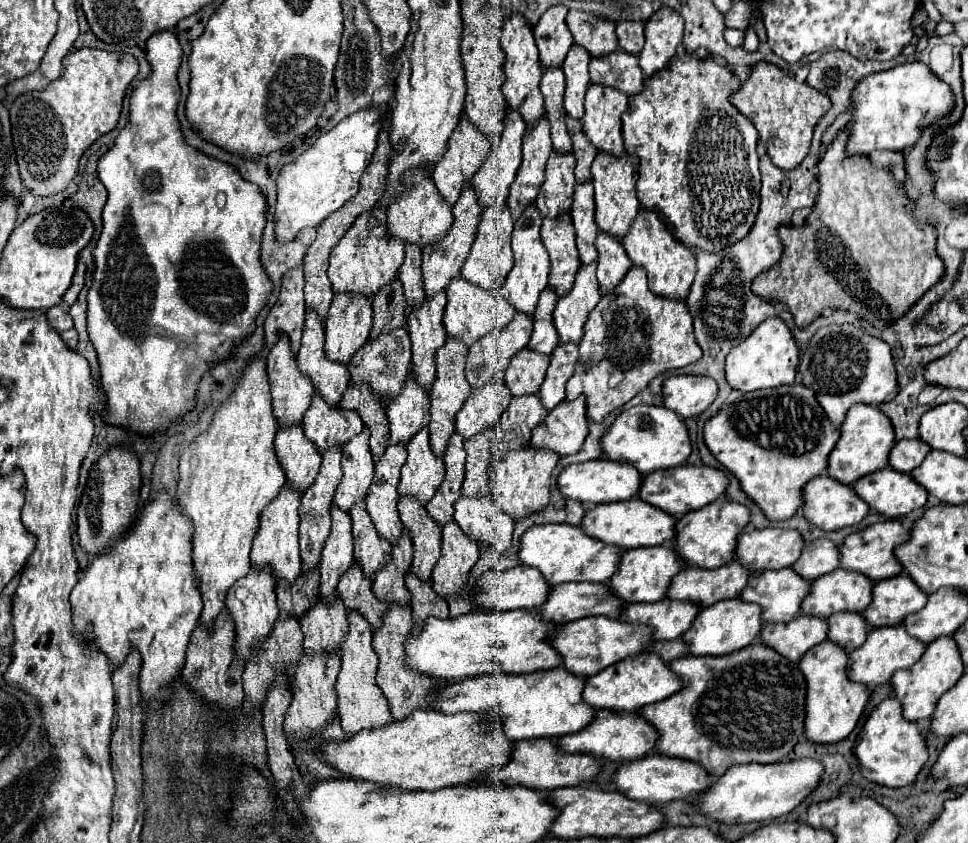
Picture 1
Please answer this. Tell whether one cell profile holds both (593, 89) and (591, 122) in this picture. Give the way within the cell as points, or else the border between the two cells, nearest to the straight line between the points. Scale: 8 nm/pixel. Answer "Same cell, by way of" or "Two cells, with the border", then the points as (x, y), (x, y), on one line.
Same cell, by way of (589, 109)

